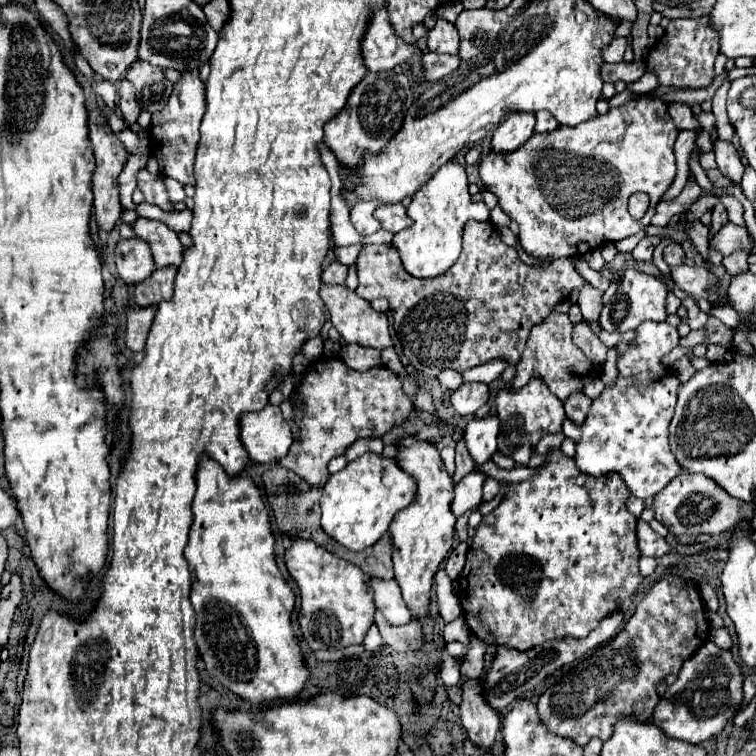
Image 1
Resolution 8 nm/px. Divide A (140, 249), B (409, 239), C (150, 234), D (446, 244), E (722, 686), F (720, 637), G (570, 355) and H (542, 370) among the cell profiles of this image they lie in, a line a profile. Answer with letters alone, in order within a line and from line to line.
A
B D
C
E
F
G H

